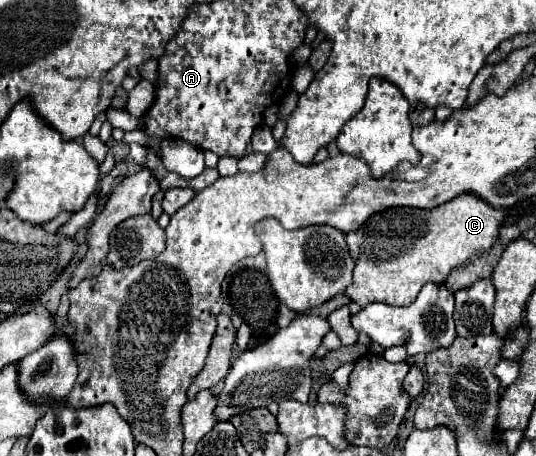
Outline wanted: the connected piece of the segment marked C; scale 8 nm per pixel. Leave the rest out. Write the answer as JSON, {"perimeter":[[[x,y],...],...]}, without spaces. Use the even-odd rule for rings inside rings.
{"perimeter":[[[459,195],[449,203],[443,203],[435,209],[413,209],[413,207],[393,207],[383,213],[367,219],[359,231],[347,233],[347,245],[355,259],[353,283],[347,287],[347,297],[361,307],[369,303],[387,303],[387,305],[407,305],[411,303],[421,287],[427,281],[443,283],[447,275],[459,267],[469,263],[479,251],[487,251],[497,241],[497,231],[503,221],[501,209],[491,209],[485,201],[475,195]]]}

